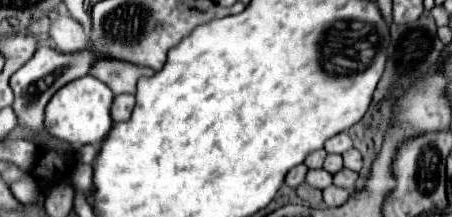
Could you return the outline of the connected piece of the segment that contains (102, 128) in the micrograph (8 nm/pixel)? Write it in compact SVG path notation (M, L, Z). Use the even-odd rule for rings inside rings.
M94 76L72 80L70 84L62 86L48 102L44 116L44 130L62 142L74 144L76 148L84 144L98 144L106 138L106 134L112 128L112 114L110 114L112 102L114 92L102 80Z

